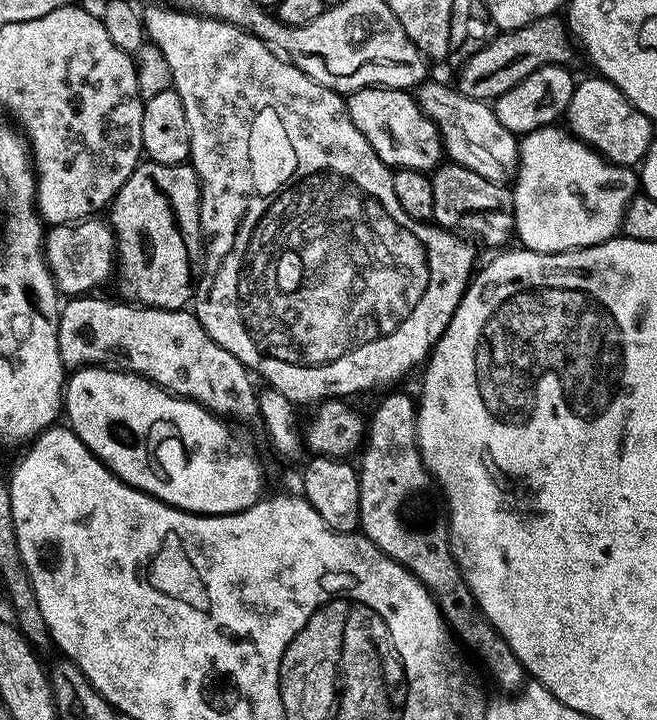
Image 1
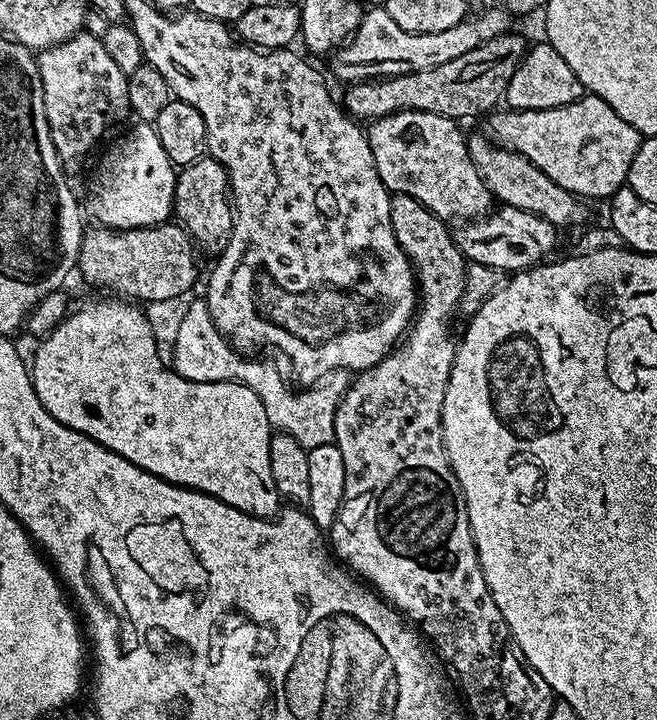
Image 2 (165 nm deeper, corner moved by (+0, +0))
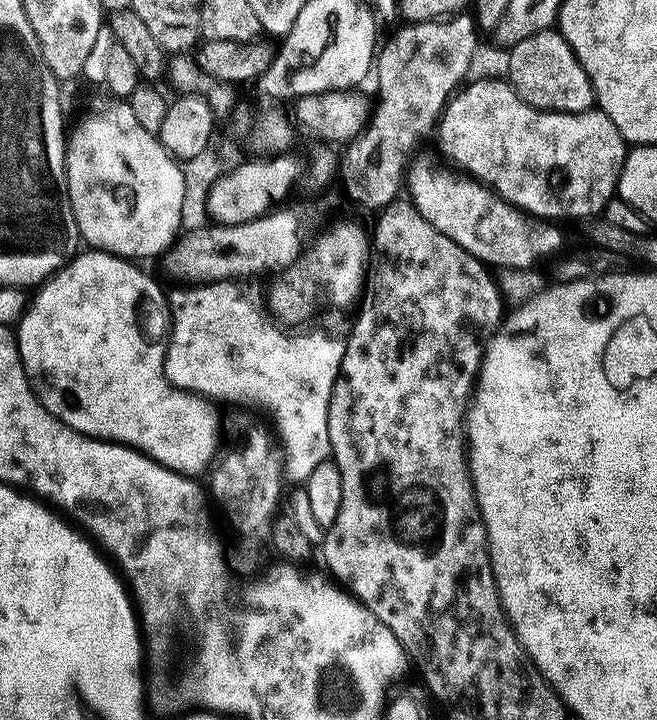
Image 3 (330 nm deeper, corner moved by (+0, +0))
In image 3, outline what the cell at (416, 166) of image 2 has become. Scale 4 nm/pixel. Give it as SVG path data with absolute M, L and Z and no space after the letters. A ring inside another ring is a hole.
M412 170L406 176L406 192L412 205L426 222L430 222L430 226L434 226L434 230L442 230L446 238L458 242L462 250L493 269L536 268L539 260L550 259L563 246L564 236L555 223L543 218L531 220L515 203L507 204L502 197L483 188L480 185L483 183L467 179L427 176L424 172Z

